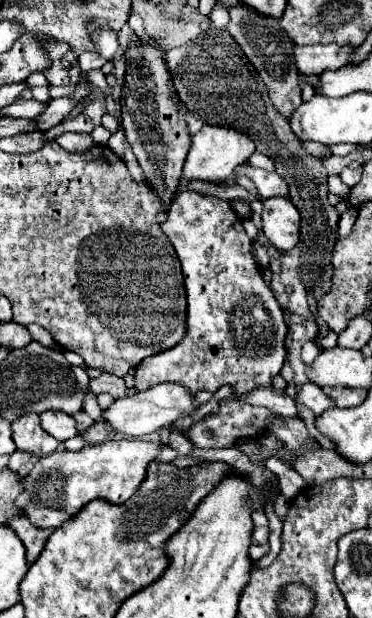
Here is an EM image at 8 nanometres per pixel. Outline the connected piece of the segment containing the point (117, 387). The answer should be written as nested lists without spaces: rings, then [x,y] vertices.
[[[101,374],[99,378],[93,378],[89,382],[89,390],[97,396],[97,394],[111,394],[115,400],[117,398],[125,398],[129,388],[125,386],[123,378],[113,376],[113,374]]]

